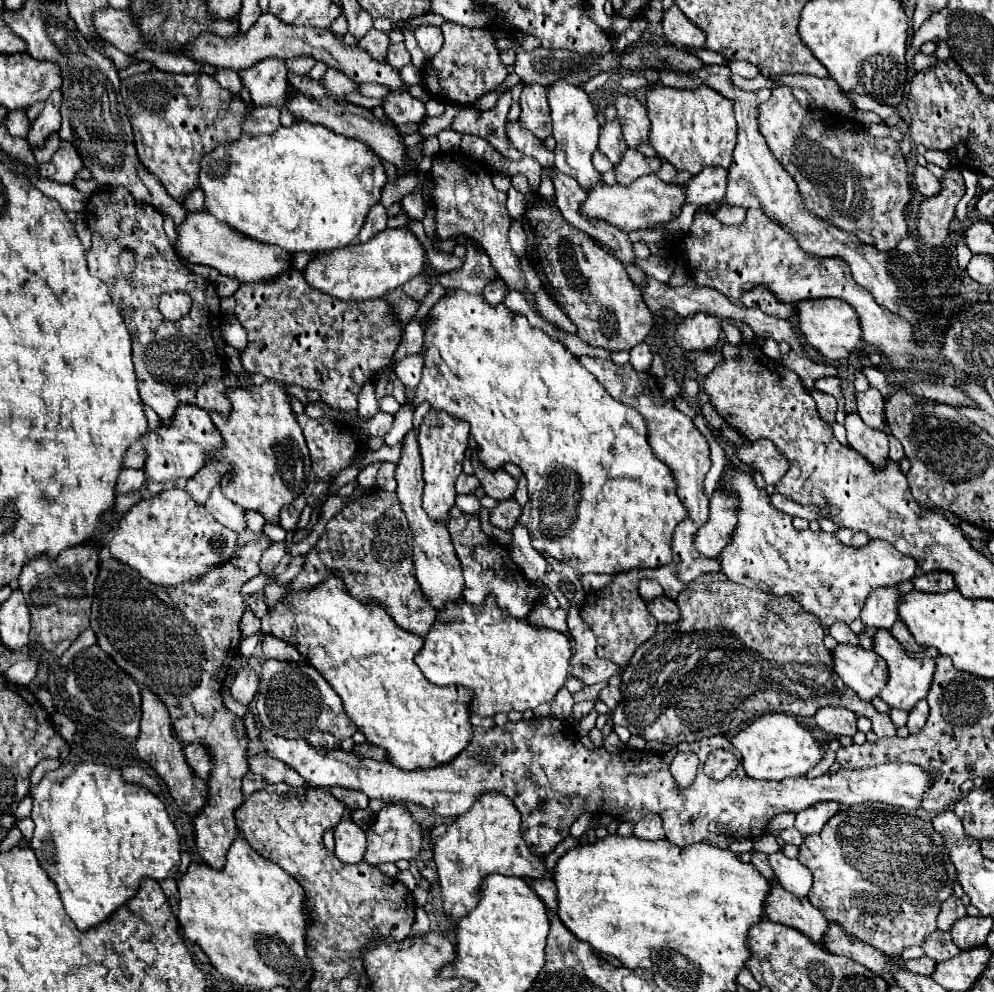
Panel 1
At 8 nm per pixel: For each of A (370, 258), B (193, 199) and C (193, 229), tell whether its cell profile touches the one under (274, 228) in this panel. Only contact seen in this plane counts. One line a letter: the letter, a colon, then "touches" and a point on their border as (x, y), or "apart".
A: touches (331, 250)
B: touches (203, 197)
C: touches (247, 235)

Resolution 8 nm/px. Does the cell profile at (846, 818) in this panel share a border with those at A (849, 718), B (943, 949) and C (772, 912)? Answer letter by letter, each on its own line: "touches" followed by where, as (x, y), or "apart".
A: apart
B: touches (927, 936)
C: touches (817, 909)

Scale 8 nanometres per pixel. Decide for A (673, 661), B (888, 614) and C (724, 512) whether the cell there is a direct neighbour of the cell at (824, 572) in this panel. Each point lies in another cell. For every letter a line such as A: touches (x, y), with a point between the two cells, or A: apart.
A: touches (774, 593)
B: touches (869, 594)
C: touches (735, 513)

